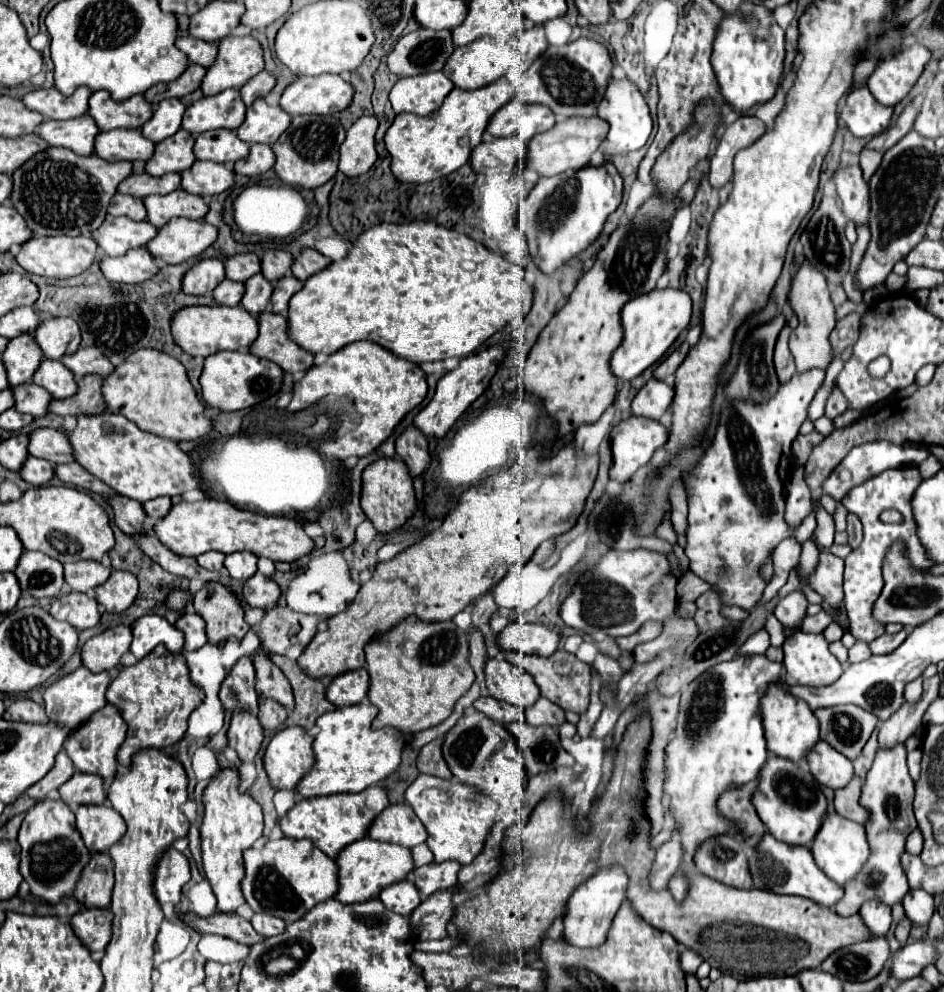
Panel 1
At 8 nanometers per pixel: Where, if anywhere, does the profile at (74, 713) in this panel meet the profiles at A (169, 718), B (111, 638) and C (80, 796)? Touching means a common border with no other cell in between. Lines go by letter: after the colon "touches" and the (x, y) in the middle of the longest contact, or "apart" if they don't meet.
A: touches (108, 688)
B: touches (95, 671)
C: apart

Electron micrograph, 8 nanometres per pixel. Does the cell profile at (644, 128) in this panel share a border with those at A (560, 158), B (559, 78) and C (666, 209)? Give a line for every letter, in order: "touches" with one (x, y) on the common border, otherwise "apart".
A: touches (607, 129)
B: touches (604, 96)
C: apart

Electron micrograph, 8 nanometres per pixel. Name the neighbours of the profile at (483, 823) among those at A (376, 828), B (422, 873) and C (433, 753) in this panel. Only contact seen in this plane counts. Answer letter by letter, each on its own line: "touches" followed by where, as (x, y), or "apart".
A: touches (418, 819)
B: touches (449, 859)
C: touches (436, 775)

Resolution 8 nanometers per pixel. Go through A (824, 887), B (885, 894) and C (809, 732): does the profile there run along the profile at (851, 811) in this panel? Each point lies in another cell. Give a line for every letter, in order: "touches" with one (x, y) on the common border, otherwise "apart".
A: apart
B: touches (862, 804)
C: apart

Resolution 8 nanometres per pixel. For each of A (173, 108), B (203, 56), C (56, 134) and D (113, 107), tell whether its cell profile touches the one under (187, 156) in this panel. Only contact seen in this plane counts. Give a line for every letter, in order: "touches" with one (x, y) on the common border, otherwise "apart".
A: touches (168, 136)
B: apart
C: apart
D: apart

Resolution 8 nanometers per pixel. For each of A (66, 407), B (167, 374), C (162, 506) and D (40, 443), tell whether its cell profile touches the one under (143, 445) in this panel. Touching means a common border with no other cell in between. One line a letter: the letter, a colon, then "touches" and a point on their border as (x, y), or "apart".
A: touches (89, 413)
B: touches (139, 427)
C: touches (156, 496)
D: touches (69, 444)

